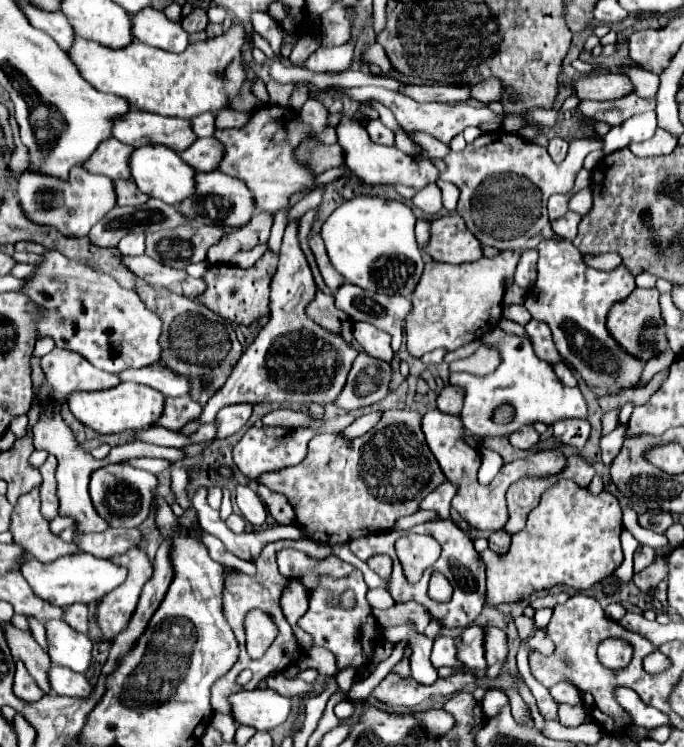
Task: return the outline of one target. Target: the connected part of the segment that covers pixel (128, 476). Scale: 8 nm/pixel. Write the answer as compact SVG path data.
M106 465L96 471L92 471L92 481L90 481L90 497L94 503L94 509L98 515L106 521L138 521L138 513L150 511L154 497L156 497L156 487L158 487L158 477L146 471L140 471L132 465Z

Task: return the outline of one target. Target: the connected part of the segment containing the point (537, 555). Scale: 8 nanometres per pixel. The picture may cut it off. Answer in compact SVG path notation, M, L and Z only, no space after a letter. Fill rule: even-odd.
M560 479L542 493L536 509L530 511L526 527L512 535L512 545L506 555L482 551L488 575L486 601L492 605L518 601L532 591L566 585L578 591L600 583L624 561L622 545L622 511L616 497L608 491L590 495L570 479Z

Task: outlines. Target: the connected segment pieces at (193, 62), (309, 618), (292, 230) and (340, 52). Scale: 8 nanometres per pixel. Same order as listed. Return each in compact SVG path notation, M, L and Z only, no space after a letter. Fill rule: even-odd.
M232 25L220 37L192 41L182 53L170 53L142 43L132 43L124 51L108 51L108 47L86 39L78 39L68 53L84 79L98 91L132 99L132 105L142 111L190 121L206 111L218 115L222 109L230 109L230 101L240 95L246 79L240 53L244 41L246 31L240 25Z
M356 569L348 579L322 579L320 587L311 591L309 600L309 609L299 619L298 625L310 633L314 637L314 645L316 647L326 647L328 651L332 651L338 659L338 669L344 669L344 667L356 667L362 669L368 659L372 657L372 643L376 643L376 621L372 617L372 609L366 601L366 593L368 593L368 587L364 583L364 577L362 573ZM346 589L352 589L354 595L356 595L356 605L352 609L342 609L342 607L336 607L336 605L328 605L328 595L342 595L342 591ZM370 621L372 623L372 637L368 633L364 633L364 623Z
M298 219L290 221L284 231L278 271L272 279L270 321L258 337L248 345L240 361L234 365L228 381L204 405L202 415L188 421L180 433L190 437L200 425L212 423L216 413L234 403L332 403L342 391L348 371L358 355L356 347L348 347L340 335L328 335L320 325L312 323L304 311L308 299L316 293L310 265L298 243Z
M352 35L352 39L340 47L320 47L316 53L312 53L308 57L308 61L304 63L306 69L314 71L314 73L340 73L346 71L352 63L352 55L354 55L354 45L356 45L356 37Z

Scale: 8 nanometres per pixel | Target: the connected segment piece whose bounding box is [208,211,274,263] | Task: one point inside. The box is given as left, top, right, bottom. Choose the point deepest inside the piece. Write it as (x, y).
(256, 232)

